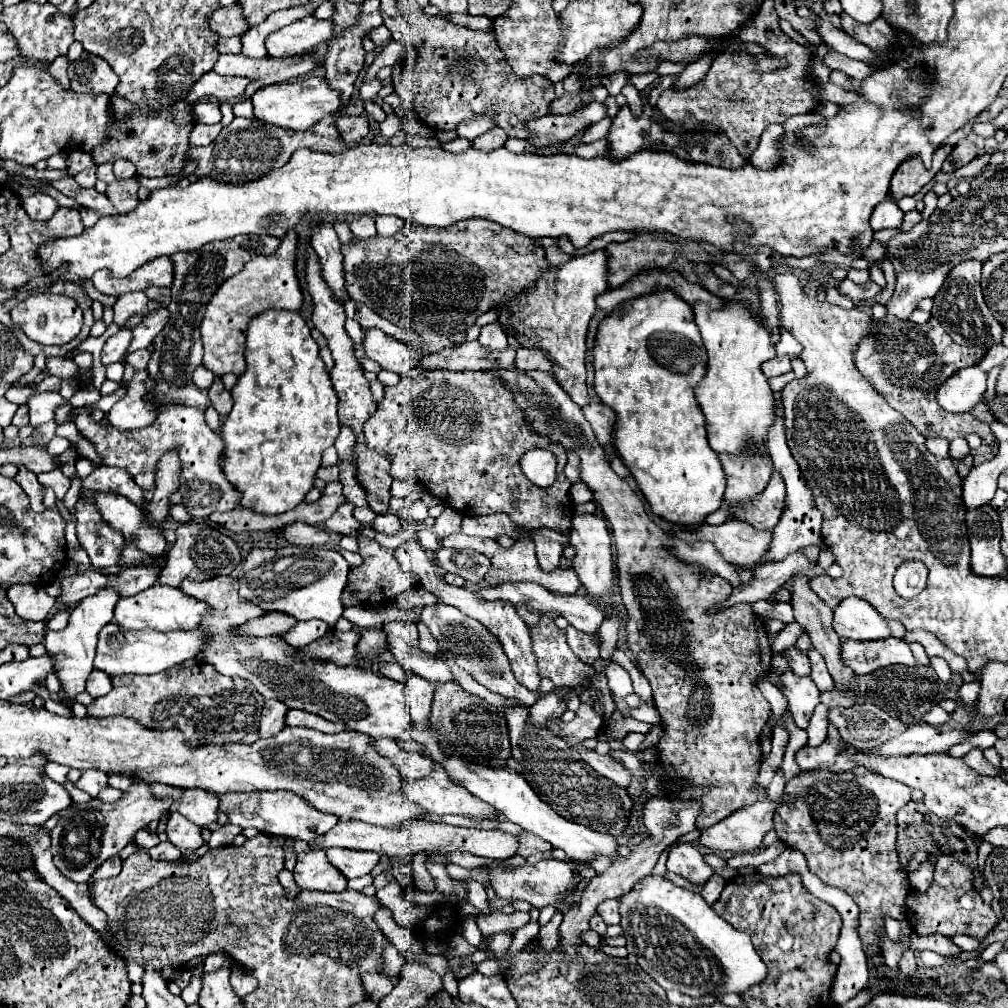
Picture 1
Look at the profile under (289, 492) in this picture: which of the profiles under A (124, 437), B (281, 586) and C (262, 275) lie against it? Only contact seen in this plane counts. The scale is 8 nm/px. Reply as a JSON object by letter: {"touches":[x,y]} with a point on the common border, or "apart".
{"A":{"touches":[223,471]},"B":"apart","C":{"touches":[247,327]}}

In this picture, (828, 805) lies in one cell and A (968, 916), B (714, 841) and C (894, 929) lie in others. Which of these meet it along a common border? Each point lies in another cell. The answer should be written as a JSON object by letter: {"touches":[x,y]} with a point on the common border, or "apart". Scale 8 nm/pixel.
{"A":{"touches":[903,903]},"B":{"touches":[773,815]},"C":{"touches":[890,917]}}

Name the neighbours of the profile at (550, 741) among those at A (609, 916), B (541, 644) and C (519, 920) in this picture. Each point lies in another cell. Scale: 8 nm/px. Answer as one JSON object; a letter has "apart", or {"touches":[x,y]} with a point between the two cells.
{"A":"apart","B":"apart","C":"apart"}

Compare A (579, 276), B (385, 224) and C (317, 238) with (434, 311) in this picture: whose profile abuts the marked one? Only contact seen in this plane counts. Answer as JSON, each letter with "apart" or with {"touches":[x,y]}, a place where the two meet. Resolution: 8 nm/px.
{"A":{"touches":[528,288]},"B":{"touches":[391,235]},"C":{"touches":[342,272]}}

